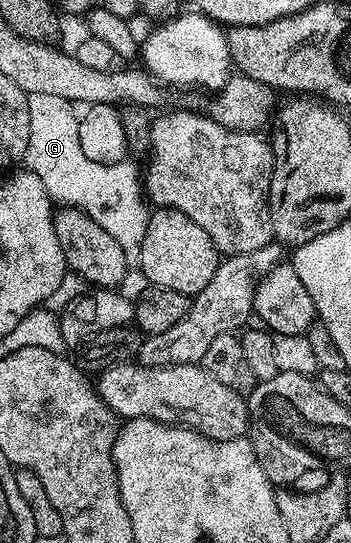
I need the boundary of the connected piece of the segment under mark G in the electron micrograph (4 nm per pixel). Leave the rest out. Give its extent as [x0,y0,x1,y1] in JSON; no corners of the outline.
[24,94,148,255]

